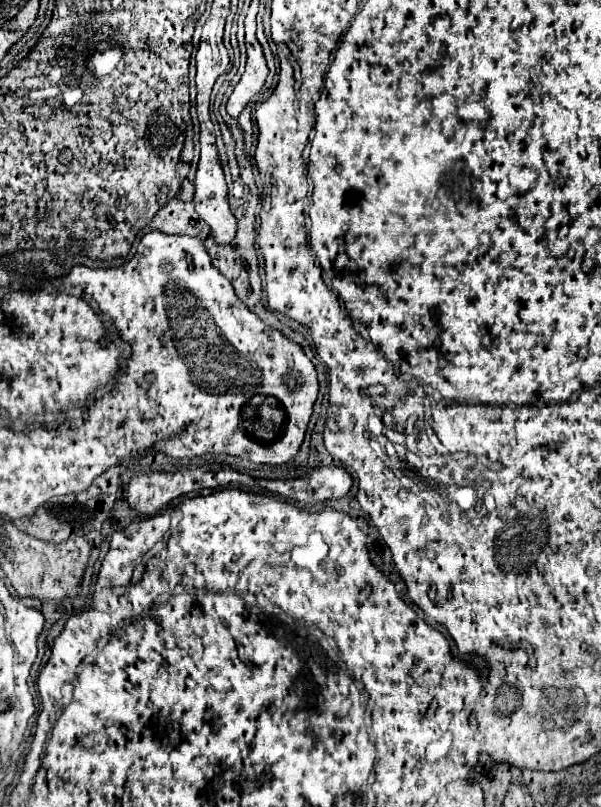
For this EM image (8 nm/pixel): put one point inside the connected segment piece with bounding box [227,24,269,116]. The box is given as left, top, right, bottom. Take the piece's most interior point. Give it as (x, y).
(251, 82)

